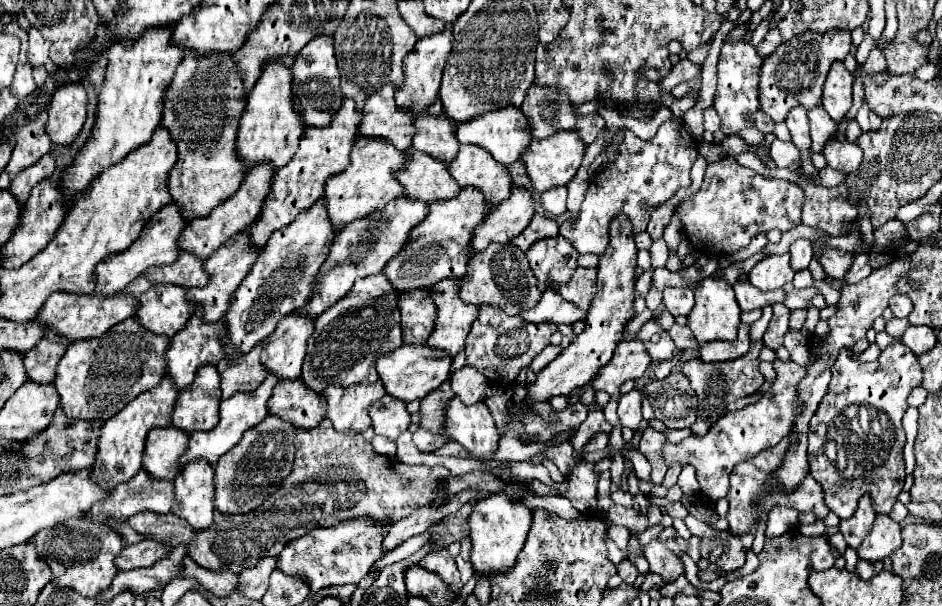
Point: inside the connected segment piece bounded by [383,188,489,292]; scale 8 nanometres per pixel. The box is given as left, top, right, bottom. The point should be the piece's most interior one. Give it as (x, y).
(440, 247)

